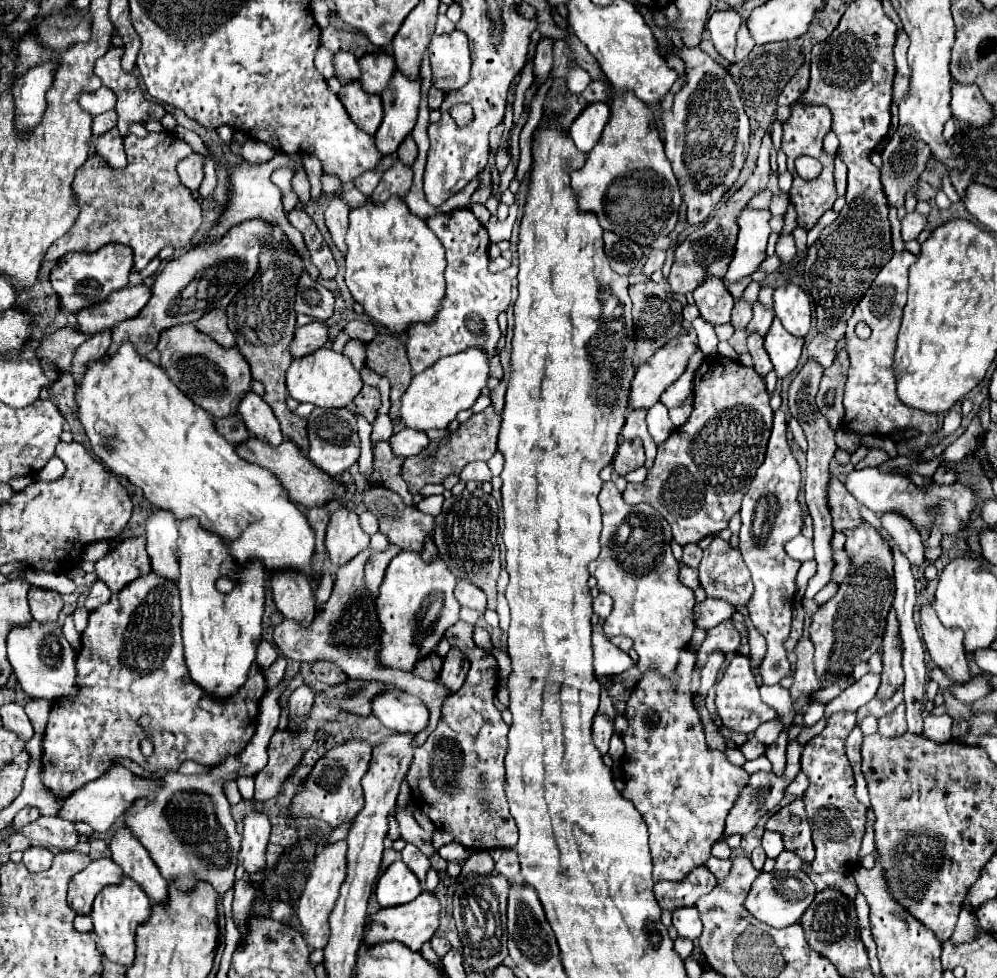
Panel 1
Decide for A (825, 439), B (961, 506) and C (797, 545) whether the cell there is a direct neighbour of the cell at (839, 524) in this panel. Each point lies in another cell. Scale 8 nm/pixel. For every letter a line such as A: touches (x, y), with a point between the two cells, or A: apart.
A: touches (828, 505)
B: touches (852, 494)
C: apart

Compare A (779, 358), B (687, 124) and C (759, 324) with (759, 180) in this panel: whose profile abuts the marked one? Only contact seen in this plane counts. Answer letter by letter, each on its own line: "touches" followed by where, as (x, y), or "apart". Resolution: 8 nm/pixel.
A: apart
B: touches (708, 218)
C: apart

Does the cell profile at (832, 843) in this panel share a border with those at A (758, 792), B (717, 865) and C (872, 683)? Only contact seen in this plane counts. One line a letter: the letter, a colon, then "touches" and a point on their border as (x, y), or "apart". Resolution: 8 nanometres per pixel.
A: touches (800, 758)
B: apart
C: touches (842, 710)

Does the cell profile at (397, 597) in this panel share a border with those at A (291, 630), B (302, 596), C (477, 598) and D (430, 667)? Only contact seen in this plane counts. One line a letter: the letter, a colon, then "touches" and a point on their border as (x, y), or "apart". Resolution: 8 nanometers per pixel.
A: touches (380, 642)
B: apart
C: touches (455, 595)
D: touches (421, 659)

